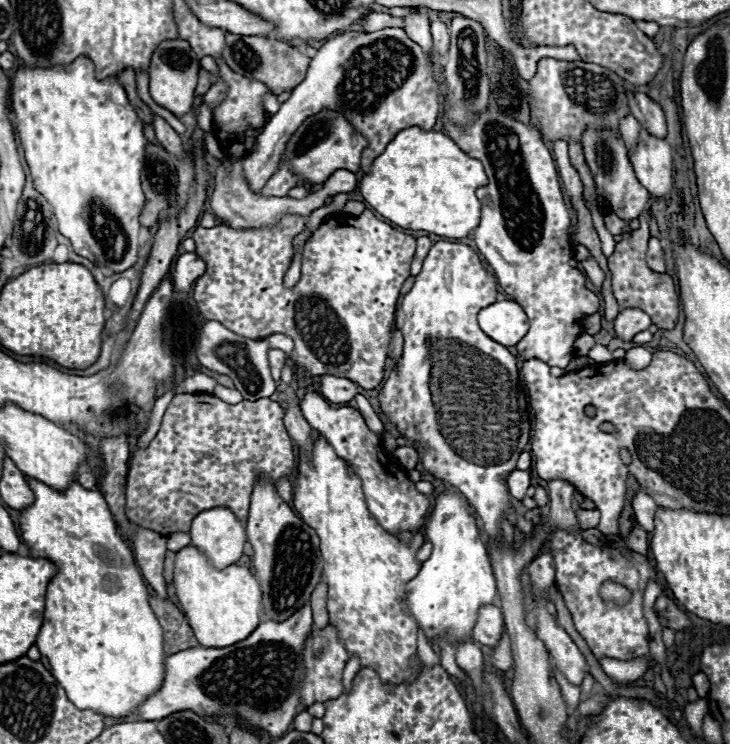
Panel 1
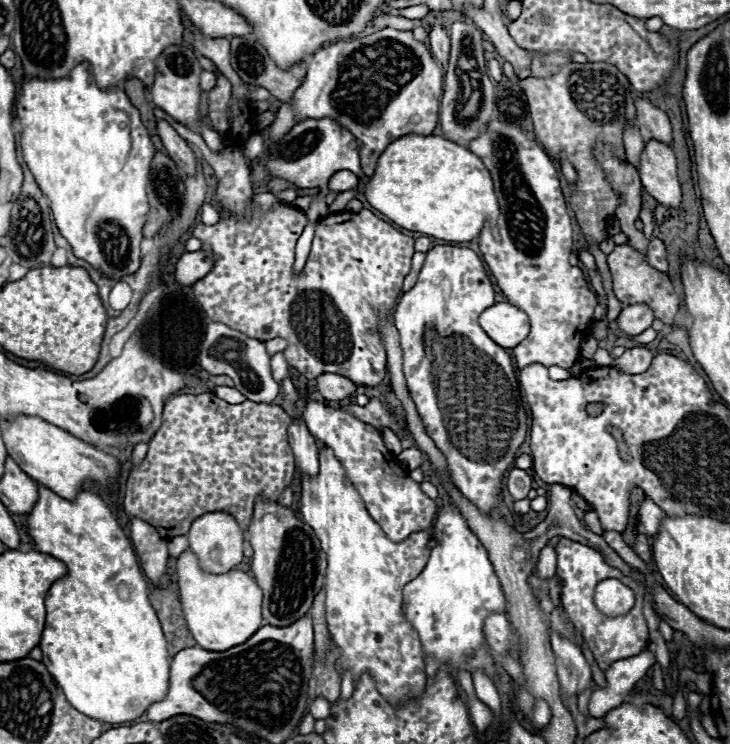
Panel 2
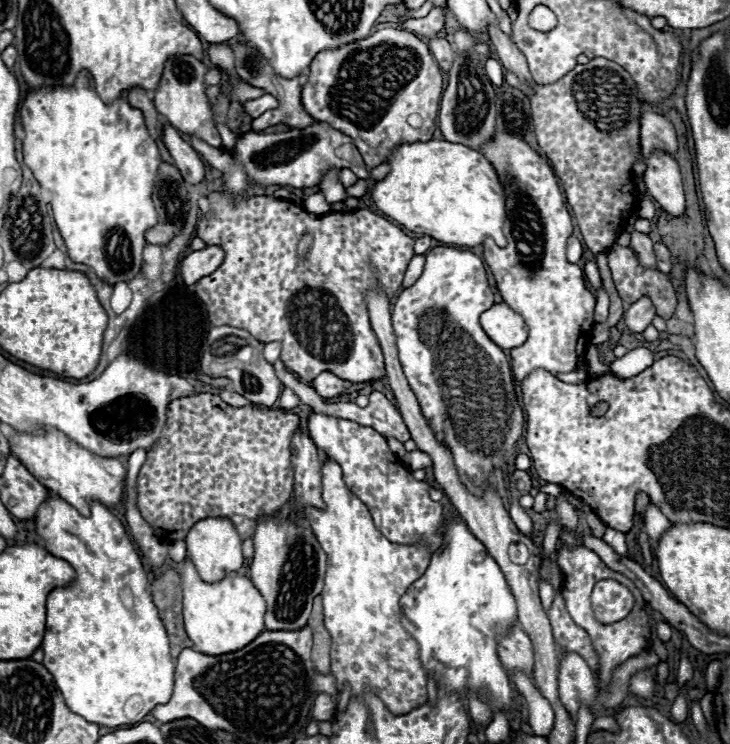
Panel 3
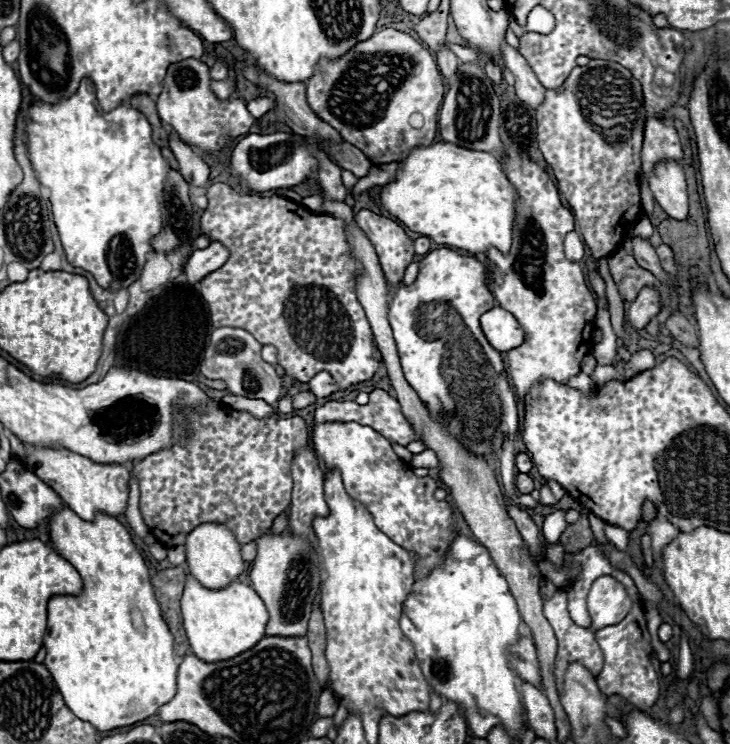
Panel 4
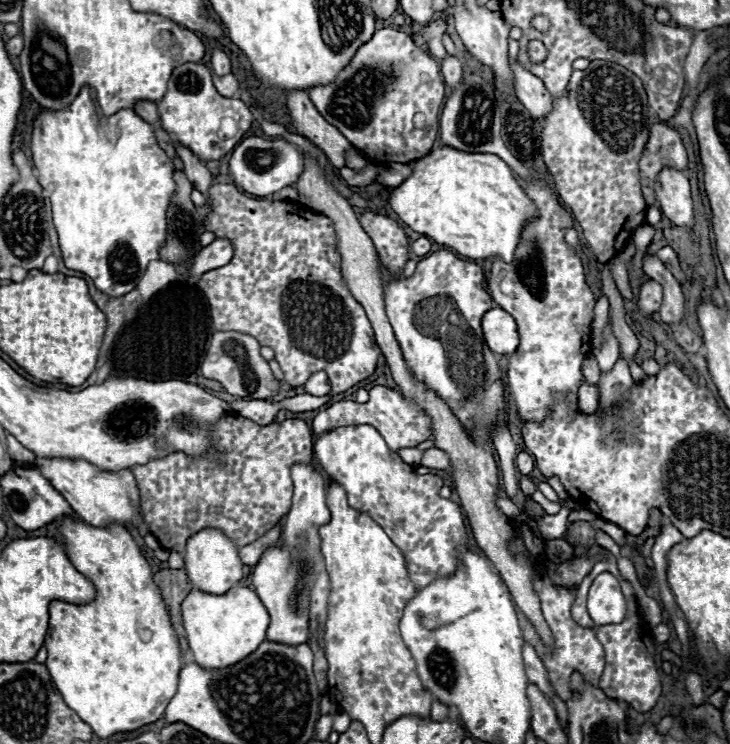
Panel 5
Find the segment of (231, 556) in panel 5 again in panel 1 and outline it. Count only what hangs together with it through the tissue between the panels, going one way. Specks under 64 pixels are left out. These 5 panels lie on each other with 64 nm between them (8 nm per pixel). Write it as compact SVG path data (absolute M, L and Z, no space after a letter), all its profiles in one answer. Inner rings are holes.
M224 506L200 512L190 528L192 544L200 548L216 568L236 564L246 544L244 524Z

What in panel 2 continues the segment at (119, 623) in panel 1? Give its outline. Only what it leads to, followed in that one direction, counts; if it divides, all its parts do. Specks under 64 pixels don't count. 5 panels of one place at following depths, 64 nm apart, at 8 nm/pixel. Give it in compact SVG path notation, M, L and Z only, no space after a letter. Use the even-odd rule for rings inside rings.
M38 486L38 502L34 504L34 508L28 512L28 536L32 538L34 542L34 550L42 552L42 554L50 554L54 556L56 560L64 562L68 572L66 576L62 576L60 580L56 580L52 584L52 588L48 590L46 594L46 626L44 626L44 632L42 632L42 638L40 638L40 648L42 648L42 662L44 666L48 668L48 672L54 676L56 682L60 682L60 688L64 690L68 702L78 710L78 712L84 712L86 716L92 716L96 720L102 720L102 722L110 722L110 724L120 724L120 722L130 722L130 720L136 720L138 716L144 714L144 710L148 708L148 704L152 704L152 700L162 700L166 696L166 690L168 690L168 676L170 676L170 662L171 657L166 650L166 638L162 634L162 628L160 628L160 622L156 618L156 612L154 608L150 606L150 600L148 600L148 582L146 582L146 576L142 574L140 566L138 566L138 560L136 560L136 554L134 554L134 548L130 544L130 540L126 538L124 530L120 528L120 524L116 522L114 514L110 512L108 504L104 502L104 498L96 492L88 492L88 490L80 490L76 494L74 500L66 500L66 498L60 498L58 494L54 494L50 488L46 486Z

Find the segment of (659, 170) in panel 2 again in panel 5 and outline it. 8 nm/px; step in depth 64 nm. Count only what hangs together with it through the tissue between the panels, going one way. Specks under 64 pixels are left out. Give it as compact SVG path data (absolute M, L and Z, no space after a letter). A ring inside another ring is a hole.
M662 168L656 182L656 200L660 202L662 214L676 226L692 226L692 196L690 184L684 172L676 168Z

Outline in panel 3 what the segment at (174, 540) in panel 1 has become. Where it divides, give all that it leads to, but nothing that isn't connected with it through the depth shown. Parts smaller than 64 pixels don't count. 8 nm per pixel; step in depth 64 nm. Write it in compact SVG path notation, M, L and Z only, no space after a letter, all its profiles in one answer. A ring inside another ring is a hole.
M176 540L170 546L170 560L174 562L182 562L186 558L186 542L184 540Z

